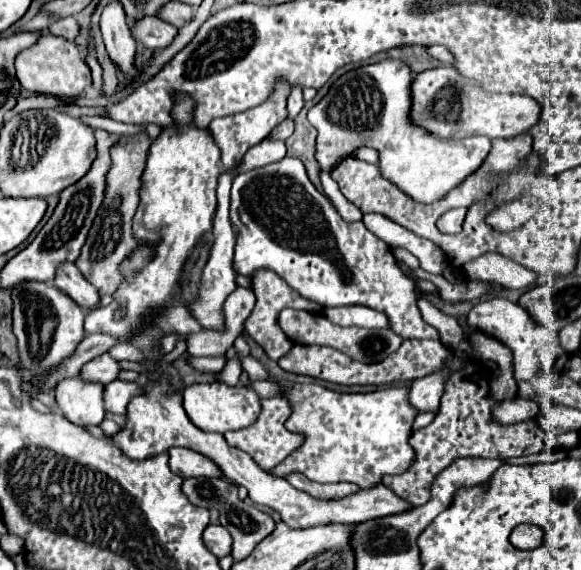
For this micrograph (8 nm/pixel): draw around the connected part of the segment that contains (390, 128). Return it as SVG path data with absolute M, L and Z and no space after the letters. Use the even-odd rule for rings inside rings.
M387 58L377 64L361 66L357 70L345 72L335 84L329 88L329 92L323 96L319 104L315 104L309 110L309 122L317 128L317 152L315 158L323 170L333 168L343 158L351 156L357 148L367 146L379 152L379 170L383 178L391 180L399 190L409 194L415 202L431 204L441 200L445 194L449 194L455 186L459 186L469 174L473 174L483 160L487 158L491 150L491 140L487 136L471 136L463 140L443 140L419 126L415 126L409 118L409 108L401 108L401 104L411 104L411 82L415 74L413 70L397 58Z

